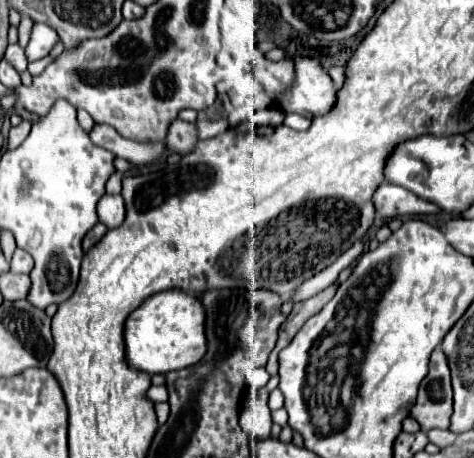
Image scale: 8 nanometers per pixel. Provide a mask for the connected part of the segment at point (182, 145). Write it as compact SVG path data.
M175 119L169 127L169 133L167 133L167 147L169 151L175 151L175 153L181 153L181 155L187 155L195 149L195 145L199 143L197 139L197 127L195 123L187 123L187 121L181 121L181 119Z

